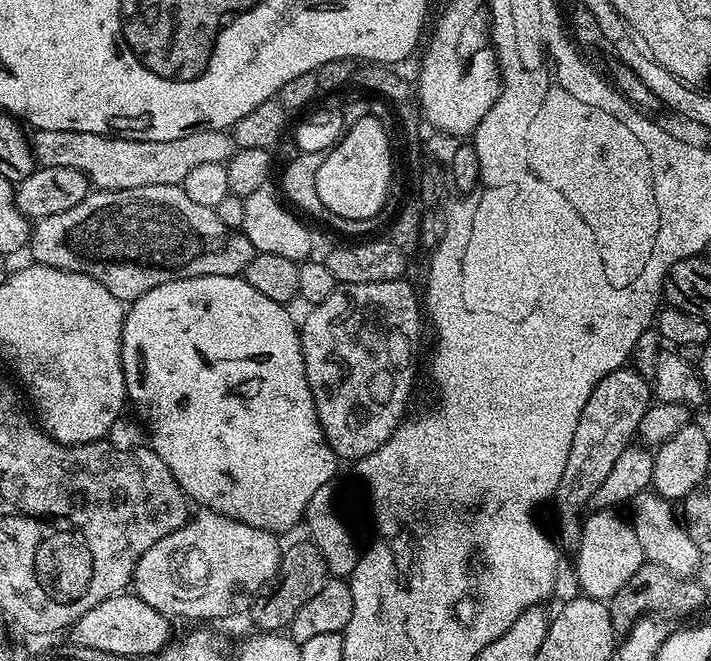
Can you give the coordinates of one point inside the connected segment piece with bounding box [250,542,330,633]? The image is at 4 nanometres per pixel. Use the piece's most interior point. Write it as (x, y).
(302, 572)

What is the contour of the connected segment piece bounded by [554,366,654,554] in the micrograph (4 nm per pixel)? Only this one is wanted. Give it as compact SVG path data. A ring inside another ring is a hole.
M625 366L606 374L606 378L602 378L598 386L594 386L590 398L586 398L586 406L582 406L582 414L578 418L578 430L574 430L574 442L570 442L570 458L566 458L566 470L562 470L562 482L558 482L554 497L556 516L560 519L558 544L565 553L574 554L578 550L580 526L586 509L591 505L594 494L598 494L602 481L610 474L614 461L622 455L622 450L626 450L628 445L637 439L639 423L642 422L642 416L646 414L653 400L653 389L649 381L632 366Z

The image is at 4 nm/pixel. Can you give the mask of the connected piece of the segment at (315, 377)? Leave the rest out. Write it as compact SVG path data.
M404 278L383 280L377 284L340 284L334 290L334 294L330 294L330 298L326 298L326 302L311 305L307 311L308 317L305 318L304 324L302 320L302 327L300 328L300 352L304 355L306 378L314 398L320 429L324 432L324 440L341 461L355 462L361 460L366 454L374 454L374 450L378 450L378 446L382 446L382 442L386 442L390 438L390 434L394 434L394 430L406 416L404 407L407 406L408 395L412 392L412 379L416 376L416 351L420 348L422 304L418 299L417 289L413 288Z

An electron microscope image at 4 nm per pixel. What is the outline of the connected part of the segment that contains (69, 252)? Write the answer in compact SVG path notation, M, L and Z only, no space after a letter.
M179 184L170 186L138 186L134 190L89 191L78 206L70 206L62 214L47 216L35 221L30 232L31 259L51 268L67 272L83 272L102 282L114 298L122 302L138 299L146 290L182 278L199 276L238 276L252 260L254 249L243 231L222 226L215 208L198 206L186 198Z

